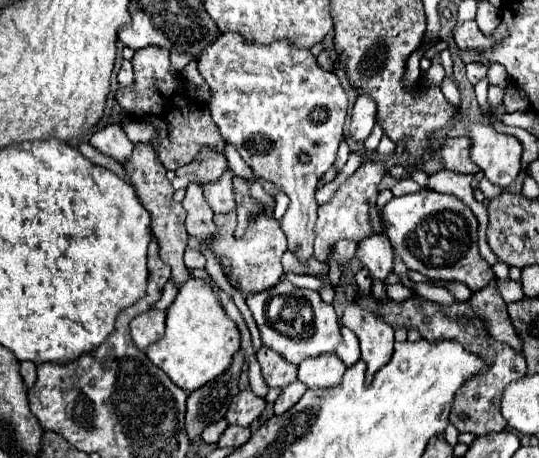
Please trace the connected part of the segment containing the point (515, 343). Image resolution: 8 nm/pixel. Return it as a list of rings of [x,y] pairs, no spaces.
[[[490,284],[484,290],[474,292],[468,302],[472,304],[476,316],[488,326],[486,330],[494,340],[520,350],[520,346],[522,346],[520,338],[516,336],[516,332],[512,328],[512,322],[506,312],[506,302],[500,298],[496,284]]]

